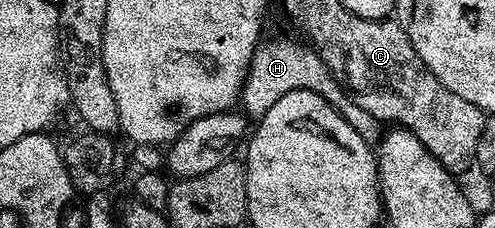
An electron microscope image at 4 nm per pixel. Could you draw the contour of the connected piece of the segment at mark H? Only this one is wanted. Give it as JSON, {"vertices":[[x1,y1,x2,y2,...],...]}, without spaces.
{"vertices":[[273,39,270,43,265,41,258,46,249,63,249,72,245,74,245,84,241,87,239,103,242,108,245,106,244,114,250,120,260,121,267,109,271,109,271,105,279,101,279,97,292,91,310,91,319,93,319,97,326,99,366,141,376,140,379,135,377,120,371,117,371,113,359,109,359,105,349,100,349,96,335,82,327,65,323,65,323,61,317,56,317,52,304,42,301,43,296,43,293,39]]}

